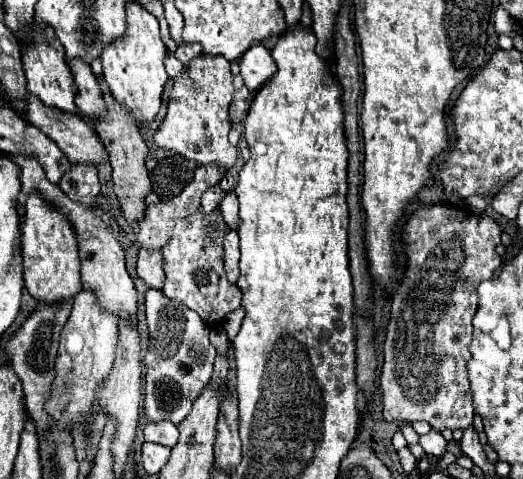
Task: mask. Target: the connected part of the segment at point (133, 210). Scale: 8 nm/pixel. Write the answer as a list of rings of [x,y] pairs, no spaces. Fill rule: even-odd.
[[[104,75],[98,77],[98,83],[102,87],[104,93],[104,101],[106,101],[106,117],[104,119],[96,119],[94,121],[94,129],[100,137],[100,141],[104,143],[108,155],[110,155],[110,165],[112,165],[112,181],[114,181],[114,193],[120,201],[122,213],[124,217],[134,223],[138,219],[142,219],[146,203],[144,197],[150,193],[152,183],[150,183],[150,173],[144,165],[146,157],[148,157],[148,147],[140,135],[140,129],[136,127],[136,123],[132,123],[132,119],[128,119],[128,111],[124,111],[124,107],[120,107],[120,103],[116,103],[116,99],[112,99],[112,93],[108,91],[108,85],[104,81]]]

